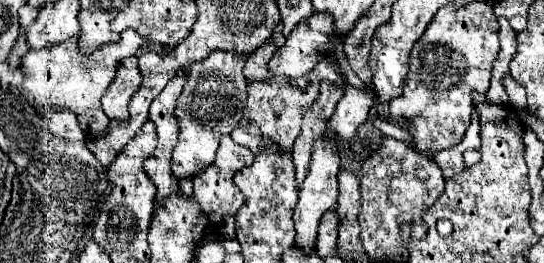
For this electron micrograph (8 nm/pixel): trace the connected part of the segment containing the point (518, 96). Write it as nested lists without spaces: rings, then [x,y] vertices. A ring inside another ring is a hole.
[[[507,74],[507,76],[503,78],[503,88],[505,88],[505,92],[509,94],[509,100],[511,100],[511,102],[517,102],[517,108],[525,106],[525,102],[527,102],[527,98],[525,98],[525,88],[519,86],[519,84],[511,78],[511,74]]]

